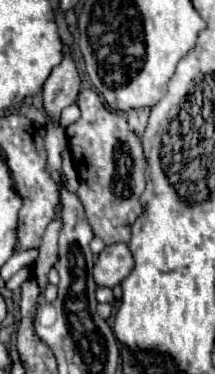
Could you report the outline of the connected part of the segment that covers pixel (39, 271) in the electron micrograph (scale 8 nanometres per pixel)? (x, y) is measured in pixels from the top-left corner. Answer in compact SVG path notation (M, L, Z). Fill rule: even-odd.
M58 206L58 214L54 218L54 222L46 228L46 234L42 238L42 246L40 246L40 254L34 262L34 274L38 278L38 286L40 292L44 292L44 288L48 286L48 272L54 266L56 258L58 258L58 232L60 232L60 206Z

